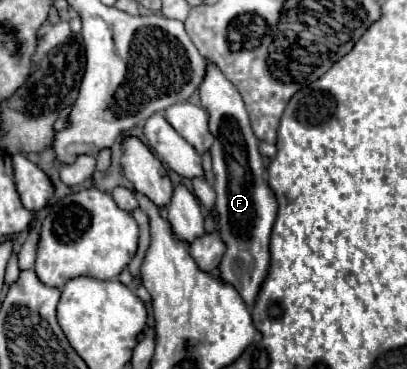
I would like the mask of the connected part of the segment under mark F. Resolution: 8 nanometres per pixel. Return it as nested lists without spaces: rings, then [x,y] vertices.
[[[209,64],[207,76],[199,88],[201,104],[209,112],[209,132],[213,134],[211,156],[213,156],[213,174],[215,174],[215,210],[217,210],[217,230],[227,246],[223,260],[219,264],[219,278],[235,290],[247,306],[253,306],[263,278],[267,276],[271,254],[269,254],[269,234],[277,216],[277,202],[271,186],[265,180],[263,158],[257,150],[259,140],[255,138],[245,104],[237,88],[213,66]]]

